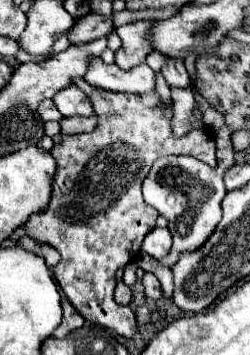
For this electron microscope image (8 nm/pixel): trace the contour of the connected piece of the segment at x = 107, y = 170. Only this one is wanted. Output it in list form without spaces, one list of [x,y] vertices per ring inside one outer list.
[[[74,79],[74,85],[92,97],[98,127],[92,133],[64,137],[60,145],[54,145],[52,155],[58,169],[50,205],[44,213],[32,215],[24,227],[30,237],[52,245],[62,255],[54,277],[78,313],[86,321],[130,339],[136,333],[136,317],[130,307],[114,301],[116,271],[136,259],[142,239],[158,219],[156,209],[144,203],[140,185],[162,155],[192,155],[216,167],[216,143],[202,123],[198,105],[194,107],[194,127],[184,137],[176,137],[170,129],[172,107],[164,105],[156,91],[150,95],[98,91],[84,79]]]

